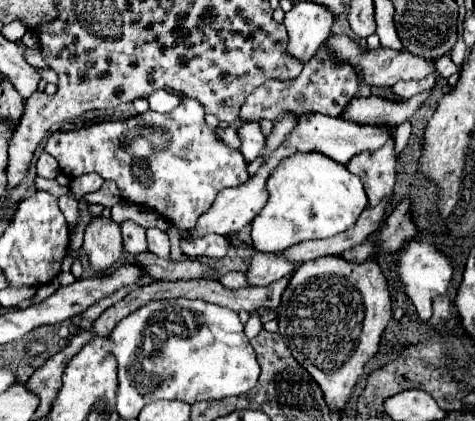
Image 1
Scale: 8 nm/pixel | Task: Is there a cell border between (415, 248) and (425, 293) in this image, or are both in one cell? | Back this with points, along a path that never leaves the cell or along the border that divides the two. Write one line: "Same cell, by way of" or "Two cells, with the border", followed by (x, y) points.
Same cell, by way of (411, 271)

